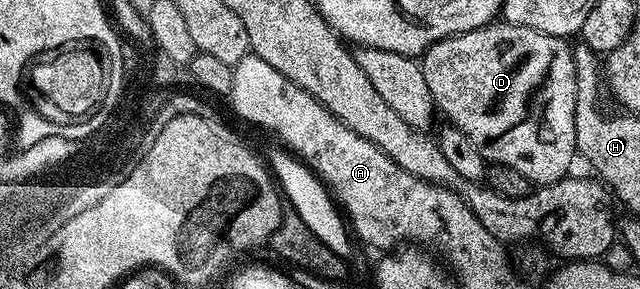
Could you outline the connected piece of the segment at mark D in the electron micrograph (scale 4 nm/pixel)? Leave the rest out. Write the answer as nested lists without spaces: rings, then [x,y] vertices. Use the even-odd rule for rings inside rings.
[[[494,21],[485,27],[471,29],[467,33],[459,33],[447,37],[438,43],[432,43],[425,50],[425,54],[420,56],[420,67],[423,77],[426,78],[427,86],[431,91],[431,97],[436,103],[436,110],[441,115],[445,114],[450,124],[459,128],[463,133],[467,133],[467,141],[479,149],[479,153],[484,157],[486,164],[496,165],[501,169],[508,169],[515,173],[523,173],[532,184],[545,186],[557,183],[566,178],[573,167],[573,159],[577,155],[577,142],[575,141],[575,105],[577,104],[577,78],[575,77],[575,61],[573,60],[573,47],[566,40],[539,33],[535,29],[527,29],[523,25],[515,25],[504,21]]]

